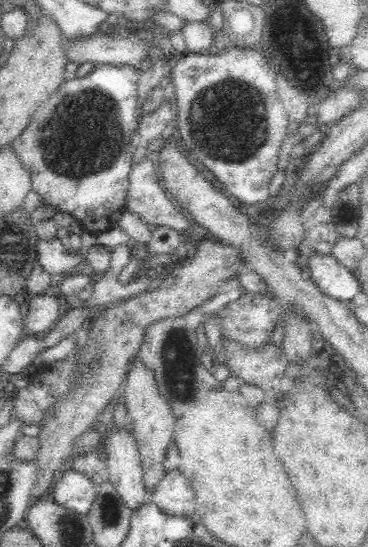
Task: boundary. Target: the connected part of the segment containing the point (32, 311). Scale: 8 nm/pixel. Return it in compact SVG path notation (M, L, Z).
M44 292L27 295L29 309L25 316L24 329L26 334L44 334L61 317L60 307L55 296Z

